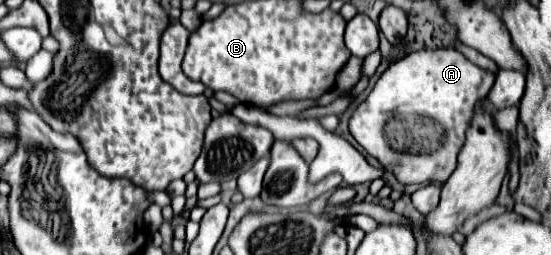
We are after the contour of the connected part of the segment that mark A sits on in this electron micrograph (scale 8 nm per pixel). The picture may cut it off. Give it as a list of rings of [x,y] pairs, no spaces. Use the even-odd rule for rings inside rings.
[[[435,48],[433,52],[421,50],[411,52],[409,56],[393,62],[377,80],[369,98],[361,102],[349,122],[353,138],[381,162],[401,184],[419,184],[419,182],[447,182],[457,164],[457,152],[465,144],[465,130],[469,126],[473,106],[479,98],[485,98],[495,82],[495,72],[483,70],[471,64],[463,54],[453,48]],[[393,114],[423,114],[431,116],[445,126],[443,146],[435,154],[427,156],[401,156],[395,152],[383,138],[383,126]]]

